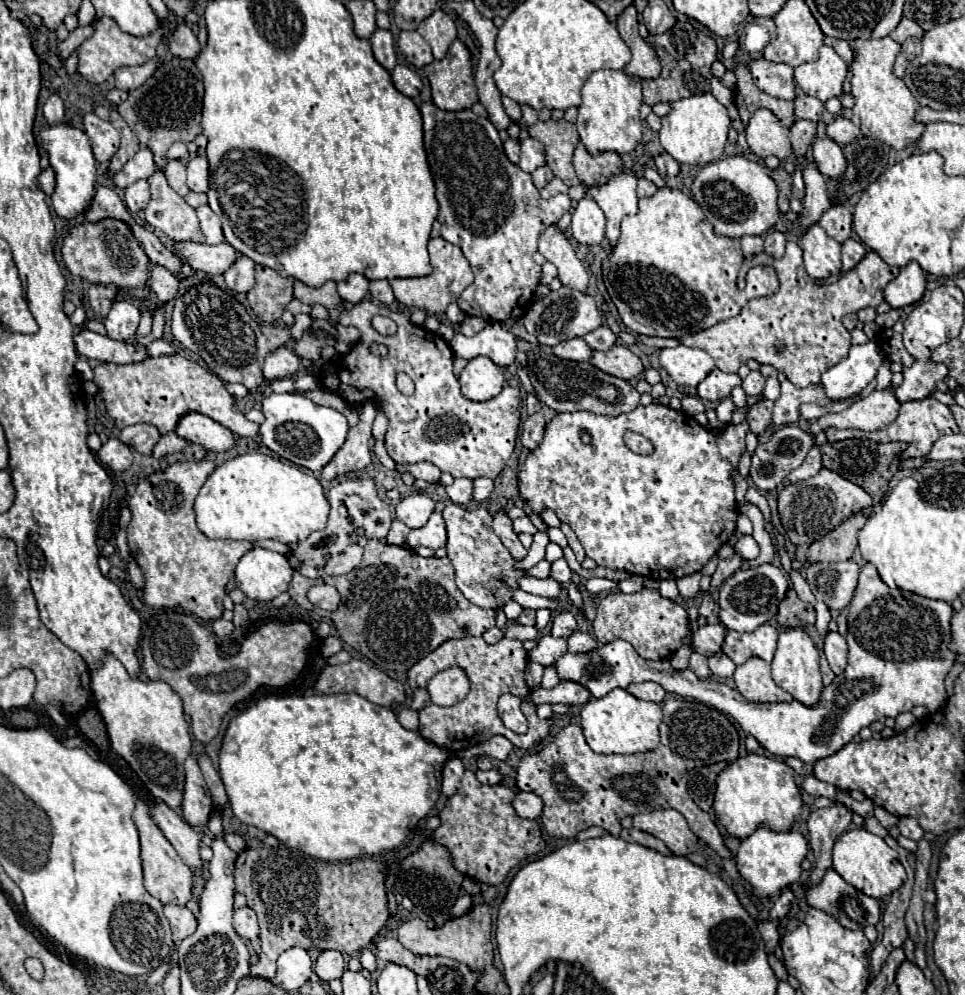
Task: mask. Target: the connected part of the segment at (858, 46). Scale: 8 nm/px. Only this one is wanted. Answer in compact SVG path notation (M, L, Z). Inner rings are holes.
M859 38L851 44L855 58L853 58L853 80L851 80L851 94L855 98L853 106L853 122L861 128L861 132L867 138L875 138L879 142L889 144L893 150L903 150L909 144L921 140L925 132L925 124L915 120L915 114L919 110L919 102L915 96L911 96L911 90L903 82L903 78L897 78L893 74L895 58L901 50L901 46L887 38L881 40L867 40Z

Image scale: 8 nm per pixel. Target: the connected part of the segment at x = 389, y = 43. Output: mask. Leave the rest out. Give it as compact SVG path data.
M377 30L371 36L371 46L373 46L373 56L375 60L391 72L391 68L395 68L397 64L397 56L395 56L395 42L389 30Z

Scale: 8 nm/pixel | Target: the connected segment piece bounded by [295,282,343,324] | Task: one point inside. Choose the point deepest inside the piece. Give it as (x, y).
(327, 295)

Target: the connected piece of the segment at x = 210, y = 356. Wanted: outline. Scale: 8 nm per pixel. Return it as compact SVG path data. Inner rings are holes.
M197 284L175 300L173 308L173 336L187 350L199 354L209 372L223 382L239 382L251 394L261 394L269 382L263 376L263 362L269 352L283 346L289 338L301 340L303 332L311 326L313 318L307 314L295 316L295 326L281 328L271 324L257 324L257 320L241 306L231 294L225 294L213 284Z

